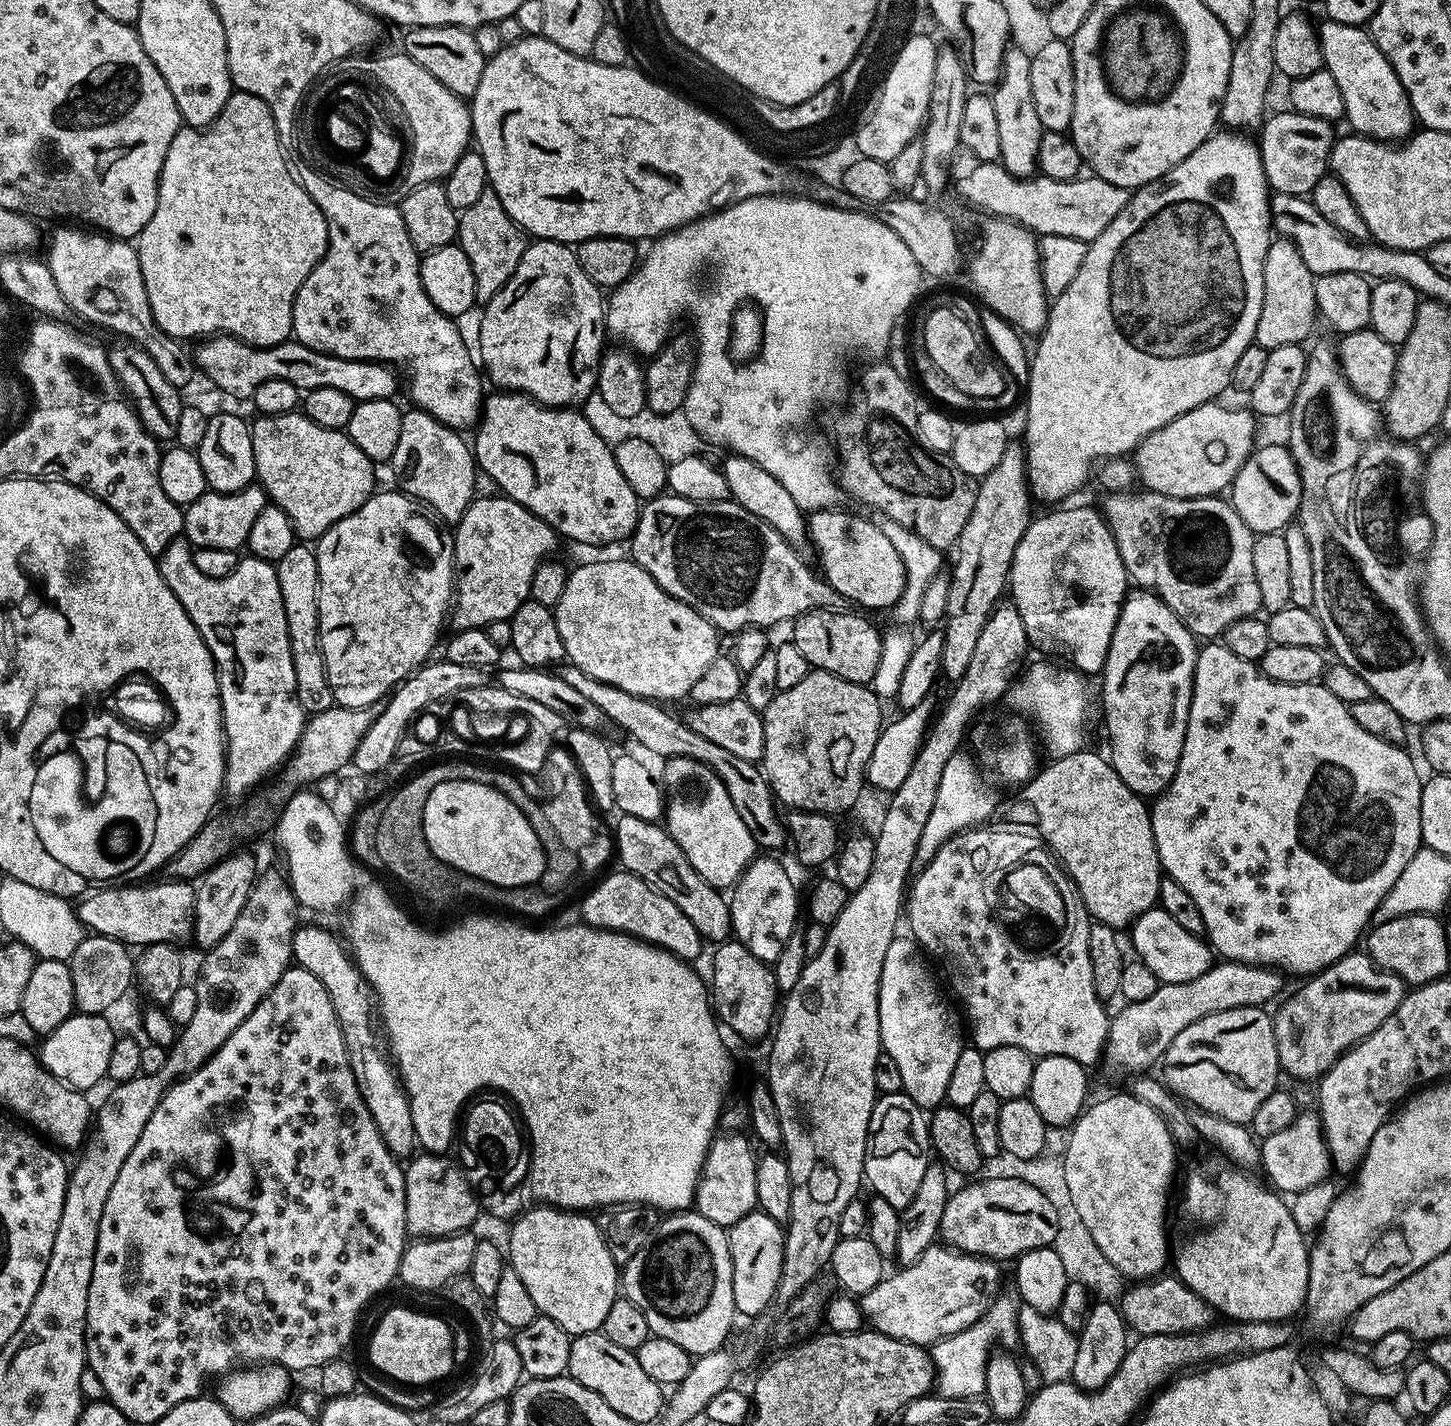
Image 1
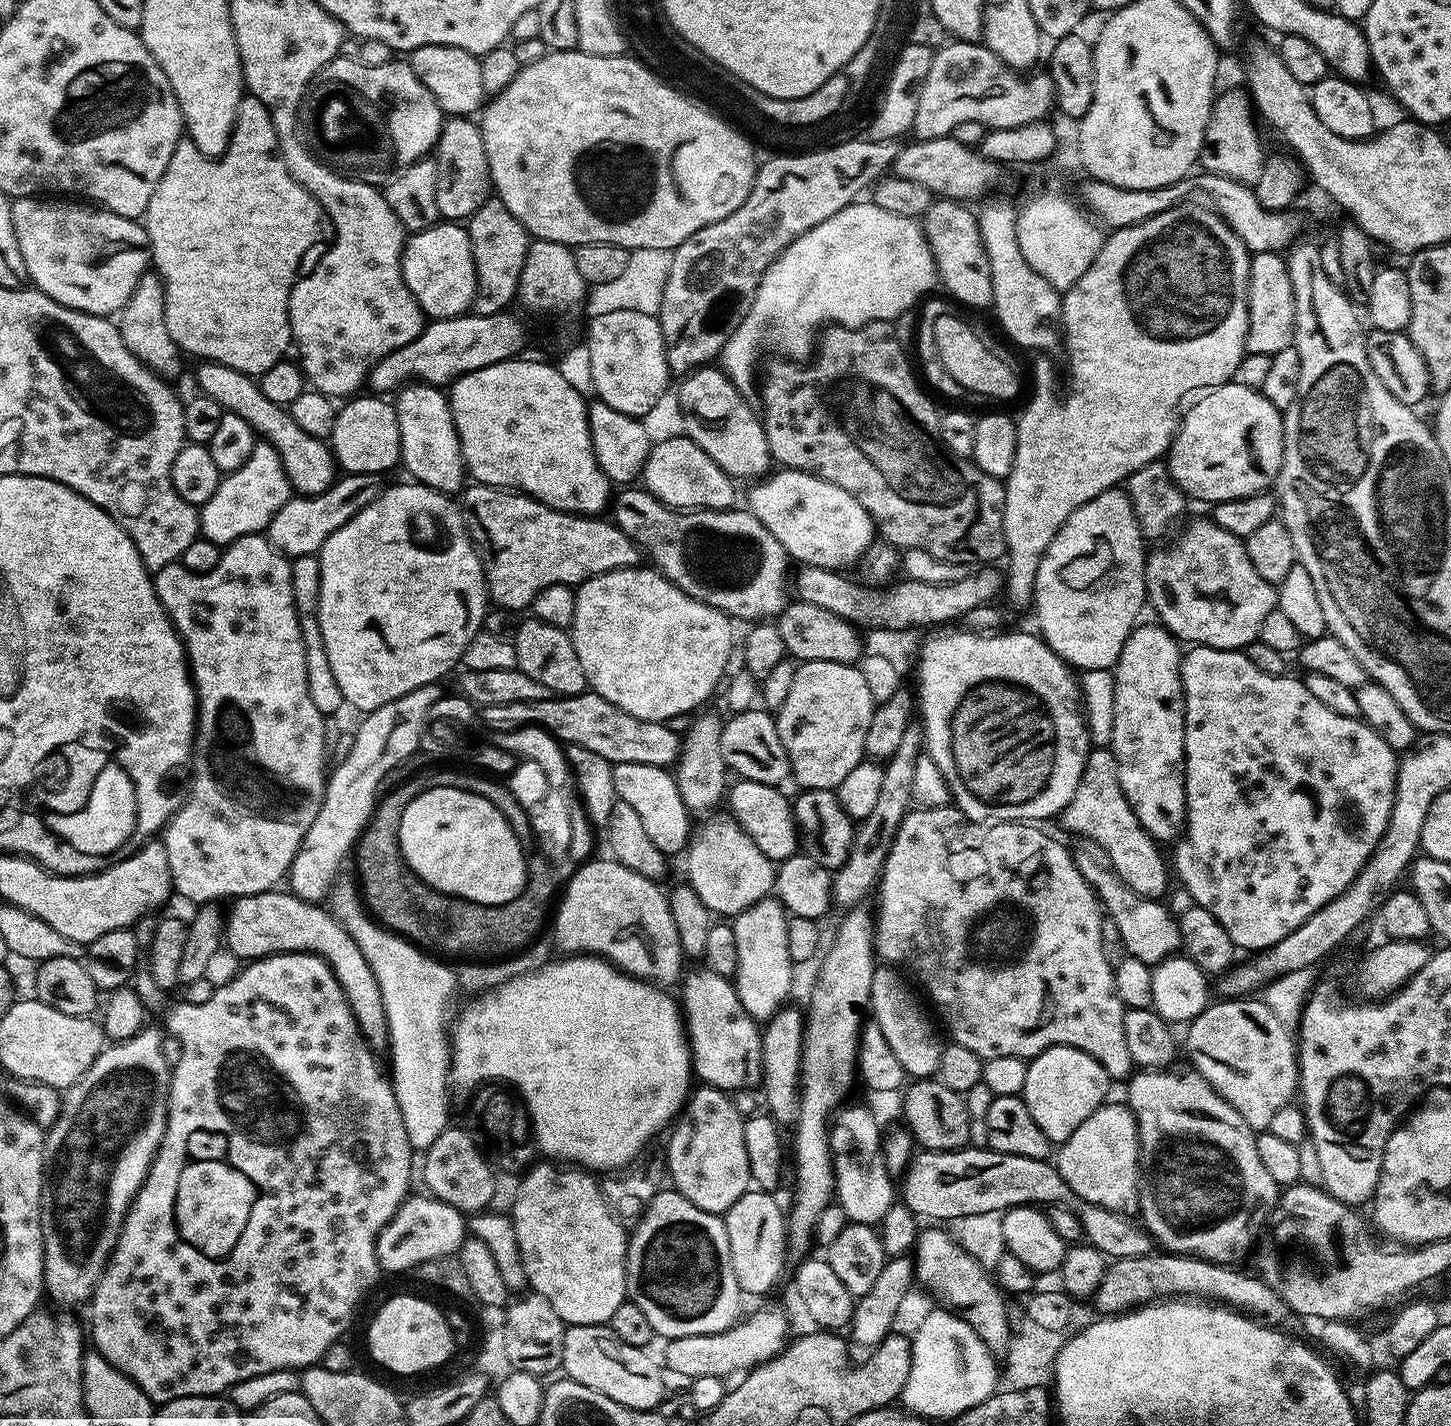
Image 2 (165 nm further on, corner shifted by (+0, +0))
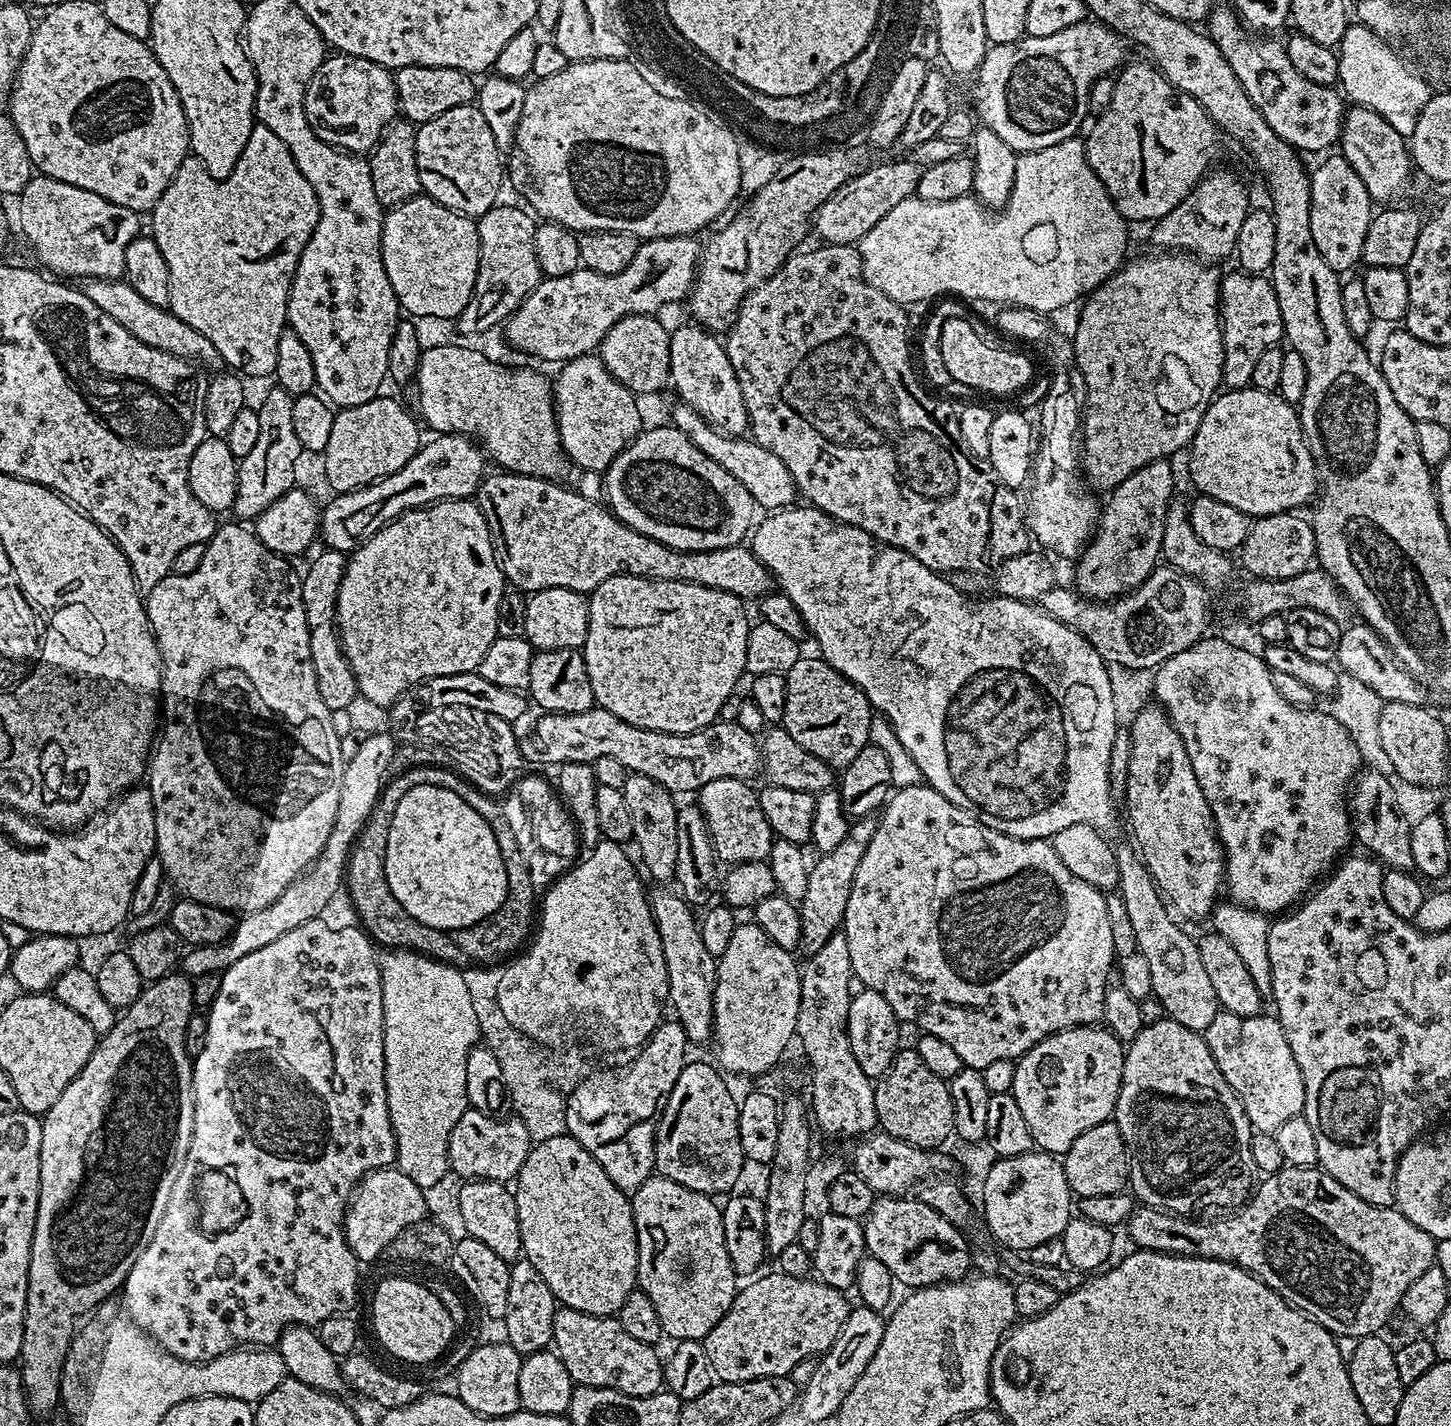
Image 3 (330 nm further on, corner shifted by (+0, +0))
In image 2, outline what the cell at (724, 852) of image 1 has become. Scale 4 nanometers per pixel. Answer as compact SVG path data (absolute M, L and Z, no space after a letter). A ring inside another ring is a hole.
M713 815L705 828L697 827L691 833L686 849L686 880L691 884L694 894L702 898L709 912L720 918L735 918L742 910L773 895L777 865L770 858L766 858L766 854L762 854L758 846L754 846L750 834L746 834L742 826L738 826L727 815L720 815Z

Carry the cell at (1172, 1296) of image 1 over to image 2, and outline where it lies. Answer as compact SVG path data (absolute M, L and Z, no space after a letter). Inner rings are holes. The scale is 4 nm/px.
M1153 1251L1147 1256L1112 1260L1107 1265L1105 1276L1101 1280L1090 1304L1097 1308L1100 1316L1119 1316L1145 1302L1155 1302L1165 1298L1207 1298L1213 1302L1223 1302L1240 1310L1247 1310L1249 1315L1272 1327L1281 1327L1293 1319L1294 1314L1286 1306L1284 1299L1277 1294L1264 1280L1248 1272L1239 1272L1239 1267L1231 1264L1215 1264L1209 1260L1200 1260L1196 1256L1177 1256L1174 1252Z

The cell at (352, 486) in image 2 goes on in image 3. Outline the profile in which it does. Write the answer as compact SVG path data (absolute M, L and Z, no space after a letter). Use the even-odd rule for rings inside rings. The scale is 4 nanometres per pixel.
M436 434L431 437L433 440L421 443L420 449L402 466L401 470L384 479L376 480L373 484L367 484L365 488L355 488L352 492L342 492L333 495L328 505L323 505L320 513L319 539L324 540L325 549L333 548L345 554L355 552L356 547L364 544L384 524L396 520L402 513L410 509L423 508L424 506L436 503L439 500L467 499L479 488L486 469L486 456L475 440L455 434Z

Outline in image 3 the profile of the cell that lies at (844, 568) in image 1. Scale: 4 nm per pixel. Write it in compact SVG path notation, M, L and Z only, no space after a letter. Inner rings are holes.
M683 402L671 405L670 424L682 434L686 434L686 438L690 438L690 442L694 442L694 446L698 446L698 450L702 450L702 454L706 454L711 460L718 462L718 466L722 466L722 470L726 470L726 474L734 474L734 478L738 478L738 482L742 482L742 486L746 486L746 490L761 509L779 510L797 503L796 483L790 470L786 470L786 466L782 466L782 458L778 458L755 440L744 436L725 436L723 432L710 426L710 422L706 422L706 418L702 418L702 414L698 414L698 410L694 410L689 404Z

